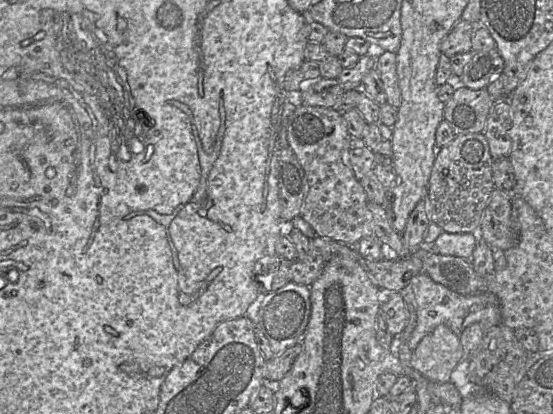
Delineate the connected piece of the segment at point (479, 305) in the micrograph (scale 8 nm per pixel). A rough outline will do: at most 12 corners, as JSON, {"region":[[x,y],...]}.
{"region":[[414,276],[412,351],[440,324],[458,337],[473,323],[501,324],[492,293],[464,296]]}

